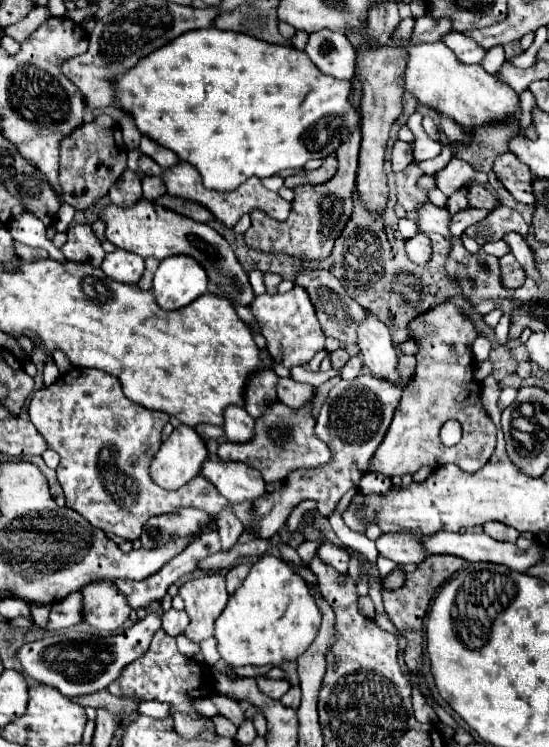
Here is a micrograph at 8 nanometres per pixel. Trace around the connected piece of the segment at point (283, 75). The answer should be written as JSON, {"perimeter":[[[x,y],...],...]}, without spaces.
{"perimeter":[[[217,27],[187,31],[185,35],[179,35],[179,39],[173,39],[171,43],[167,43],[167,47],[161,47],[159,51],[153,51],[151,55],[147,55],[147,59],[141,59],[131,71],[127,71],[119,79],[115,79],[115,83],[117,83],[117,89],[119,89],[117,105],[133,115],[139,131],[143,135],[149,135],[159,145],[175,151],[179,155],[179,159],[195,165],[197,171],[203,175],[203,185],[207,189],[215,189],[215,191],[233,191],[235,187],[245,183],[249,177],[263,179],[263,177],[277,175],[283,169],[301,169],[309,159],[327,157],[327,155],[335,153],[339,149],[341,141],[361,125],[361,113],[349,101],[351,91],[353,91],[351,81],[323,75],[315,67],[315,63],[311,63],[309,55],[301,49],[295,49],[291,45],[263,43],[261,39],[255,39],[251,35],[243,35],[243,33],[237,33],[237,31],[221,31]]]}

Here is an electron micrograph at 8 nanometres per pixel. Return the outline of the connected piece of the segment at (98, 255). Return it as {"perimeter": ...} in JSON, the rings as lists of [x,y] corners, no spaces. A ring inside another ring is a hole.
{"perimeter":[[[73,225],[67,231],[69,239],[63,245],[63,255],[69,261],[85,261],[91,263],[93,267],[99,267],[99,263],[103,261],[103,247],[99,243],[99,239],[95,237],[95,233],[91,231],[89,225]]]}

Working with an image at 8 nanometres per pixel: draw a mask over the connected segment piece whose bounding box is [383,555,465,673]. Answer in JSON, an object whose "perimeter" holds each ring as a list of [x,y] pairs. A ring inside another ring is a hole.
{"perimeter":[[[429,555],[423,563],[417,565],[415,573],[407,573],[407,581],[403,587],[389,591],[383,591],[383,605],[385,611],[389,615],[389,619],[393,621],[393,625],[397,627],[397,631],[407,639],[407,649],[405,649],[405,665],[409,671],[413,673],[421,673],[423,669],[423,643],[425,643],[425,633],[423,633],[423,619],[427,615],[429,603],[435,597],[437,589],[459,569],[463,569],[463,559],[455,557],[455,555]]]}

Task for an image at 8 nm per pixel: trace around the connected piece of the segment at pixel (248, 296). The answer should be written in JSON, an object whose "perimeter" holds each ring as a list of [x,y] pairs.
{"perimeter":[[[141,197],[131,207],[119,207],[115,203],[105,205],[99,211],[99,221],[105,223],[105,237],[119,249],[131,251],[145,257],[165,259],[169,255],[185,253],[193,255],[209,273],[209,291],[227,299],[235,299],[243,305],[249,305],[255,297],[249,285],[249,277],[245,275],[243,267],[239,265],[233,249],[227,245],[225,237],[221,237],[213,227],[205,223],[197,223],[185,215],[177,215],[175,211],[167,211],[167,207],[161,207],[153,201],[147,201]]]}

